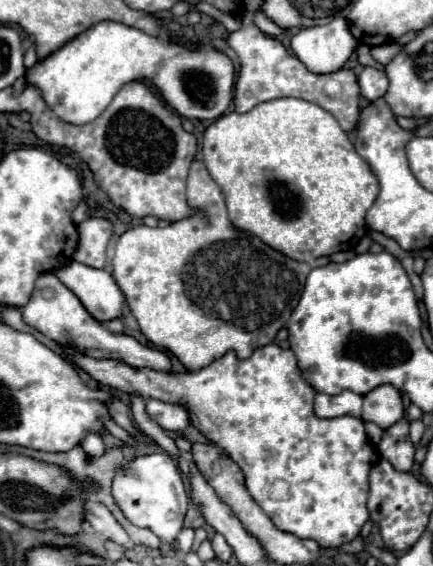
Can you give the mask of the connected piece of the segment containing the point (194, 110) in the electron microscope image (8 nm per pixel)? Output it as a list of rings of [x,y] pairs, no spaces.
[[[107,20],[81,32],[55,54],[37,62],[25,78],[27,84],[43,90],[49,108],[71,124],[95,120],[123,84],[143,78],[153,80],[163,100],[181,116],[189,120],[217,120],[233,100],[235,70],[225,54],[209,46],[191,50],[167,36],[149,36],[137,28]]]

